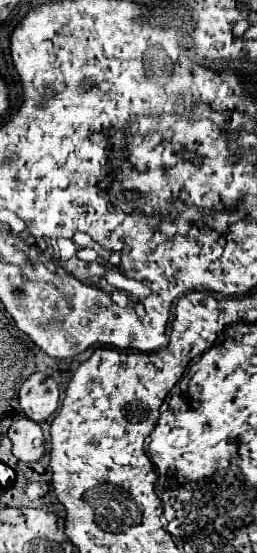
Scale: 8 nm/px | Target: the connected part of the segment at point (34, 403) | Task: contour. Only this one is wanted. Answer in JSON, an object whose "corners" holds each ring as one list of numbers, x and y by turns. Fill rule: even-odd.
{"corners":[[31,374,19,390,19,402,25,416,37,424,47,420,59,404,59,386,45,374]]}

